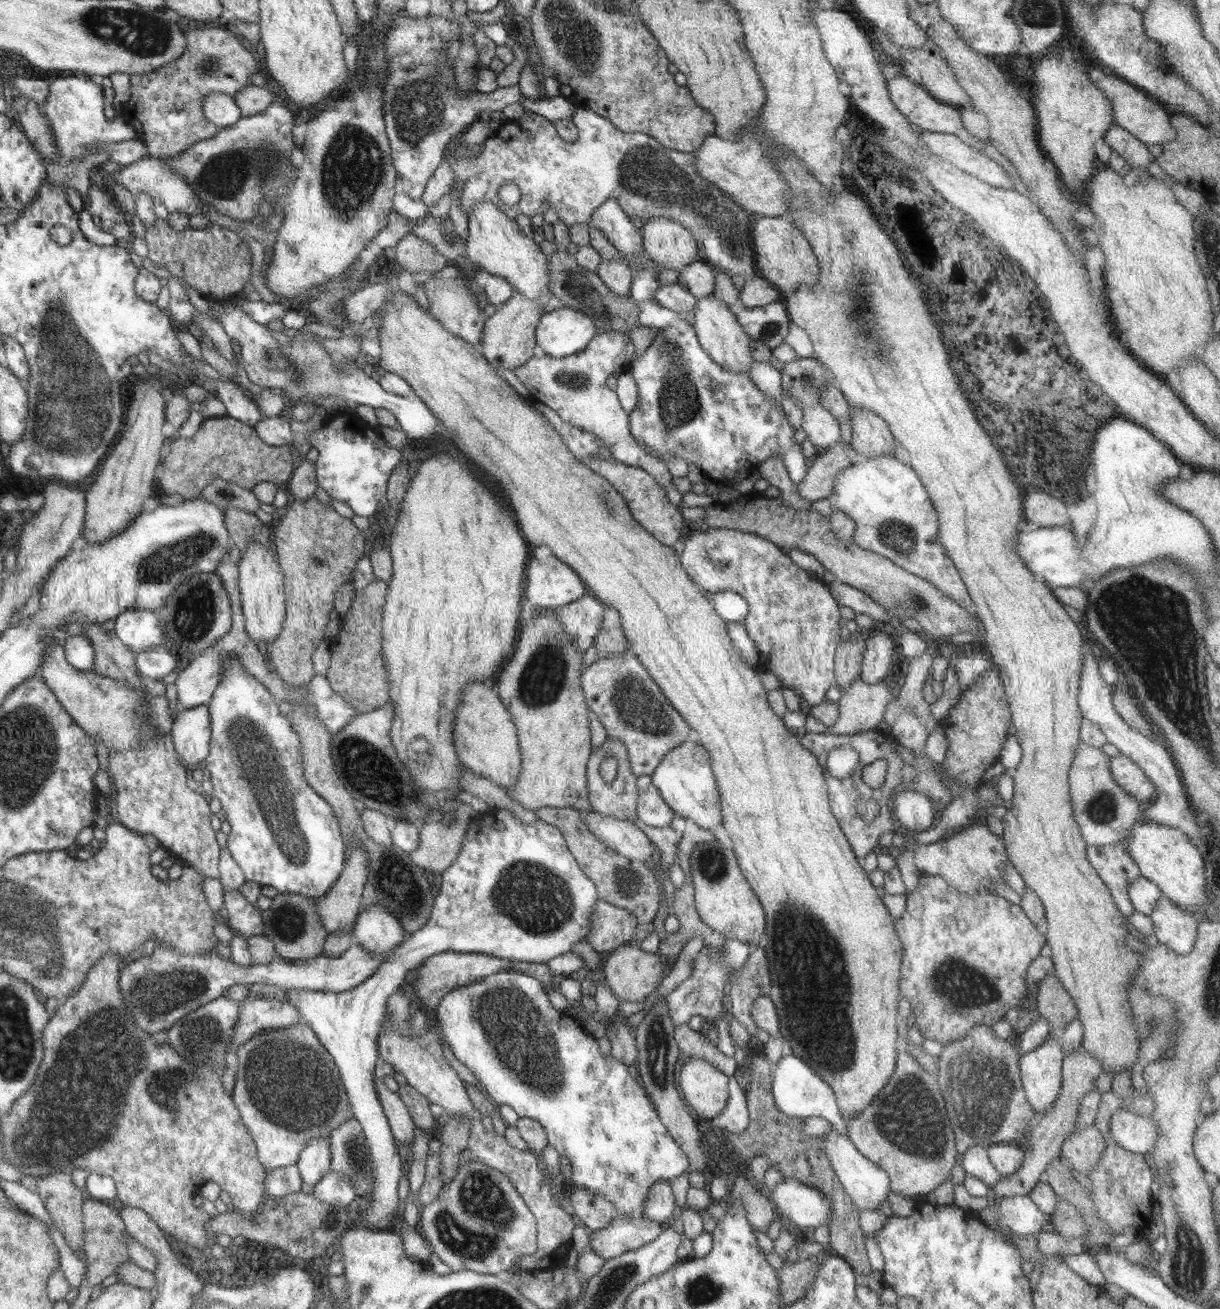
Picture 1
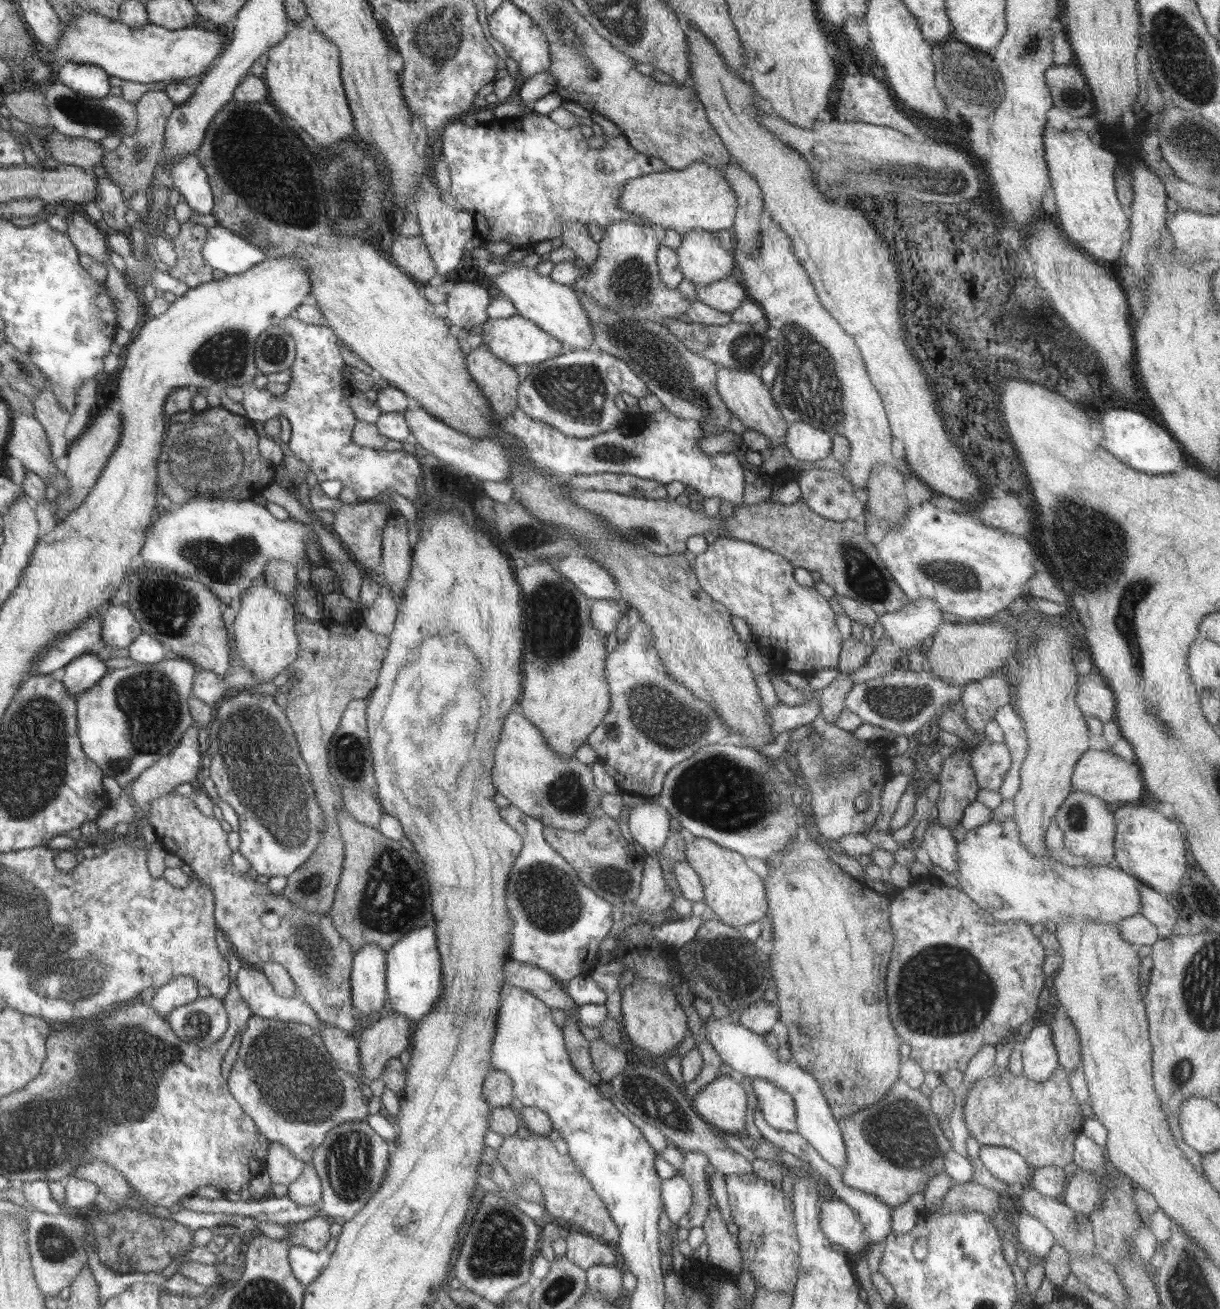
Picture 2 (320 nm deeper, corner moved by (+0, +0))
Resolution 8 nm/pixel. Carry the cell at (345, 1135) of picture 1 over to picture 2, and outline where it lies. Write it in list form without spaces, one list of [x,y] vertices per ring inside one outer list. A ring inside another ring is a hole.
[[[366,1120],[347,1122],[331,1129],[311,1160],[322,1185],[321,1215],[331,1221],[345,1222],[354,1218],[379,1188],[389,1154],[388,1140],[378,1136]]]

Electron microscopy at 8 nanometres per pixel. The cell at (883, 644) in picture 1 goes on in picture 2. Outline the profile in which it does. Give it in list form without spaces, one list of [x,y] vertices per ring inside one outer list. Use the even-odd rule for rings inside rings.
[[[917,598],[915,601],[909,601],[907,606],[900,610],[879,615],[877,624],[884,630],[886,639],[890,639],[900,648],[911,649],[912,647],[924,648],[927,641],[936,634],[938,627],[945,621],[943,610],[936,601],[929,598]]]

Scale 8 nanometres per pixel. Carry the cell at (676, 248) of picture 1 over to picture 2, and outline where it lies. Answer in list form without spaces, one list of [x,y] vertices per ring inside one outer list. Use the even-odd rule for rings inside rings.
[[[693,230],[682,237],[682,245],[676,252],[686,280],[696,286],[706,286],[731,274],[735,261],[733,253],[722,247],[717,233]]]

